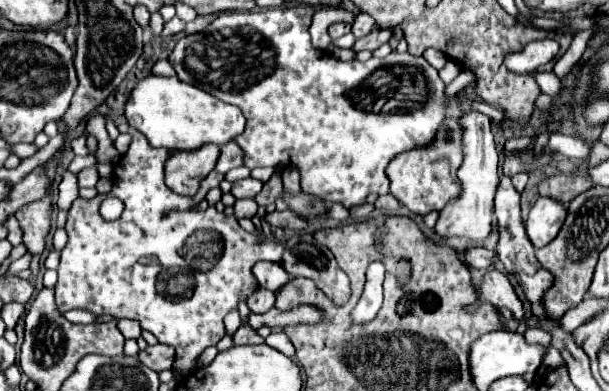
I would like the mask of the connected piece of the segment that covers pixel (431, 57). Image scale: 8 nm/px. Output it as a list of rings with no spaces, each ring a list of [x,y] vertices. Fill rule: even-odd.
[[[427,48],[425,52],[423,52],[423,56],[425,56],[425,60],[433,66],[433,68],[443,68],[445,66],[445,62],[447,62],[447,58],[445,58],[445,54],[443,52],[439,52],[439,50],[433,50],[433,48]]]

